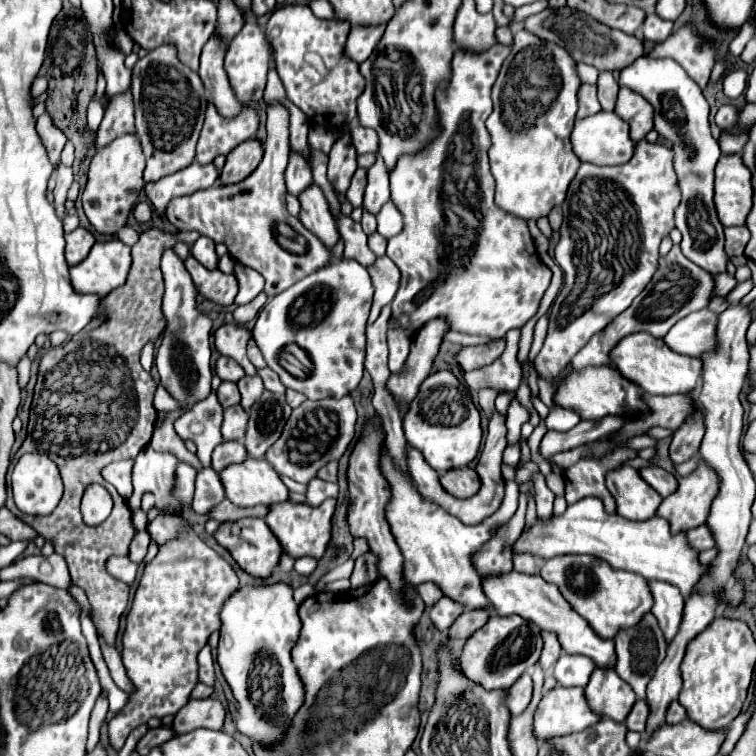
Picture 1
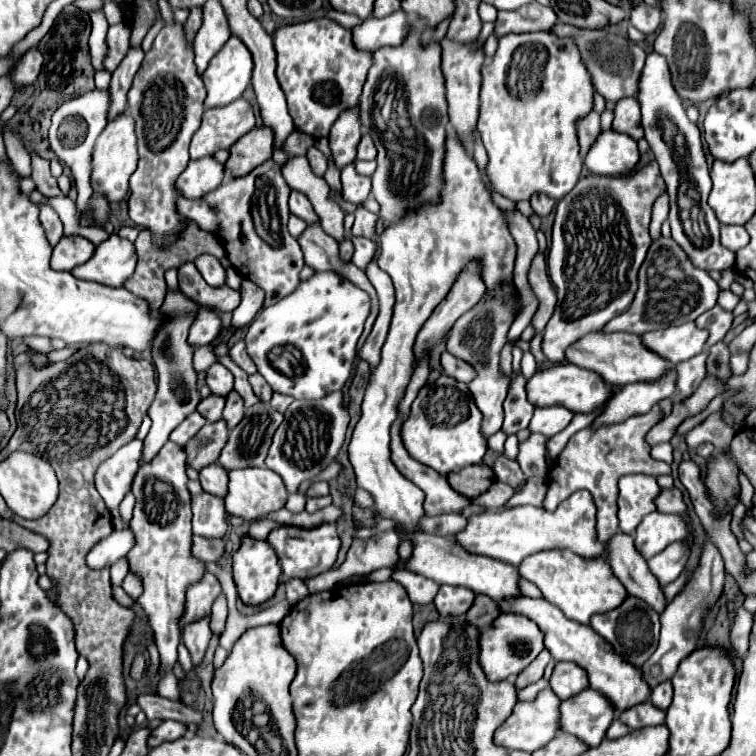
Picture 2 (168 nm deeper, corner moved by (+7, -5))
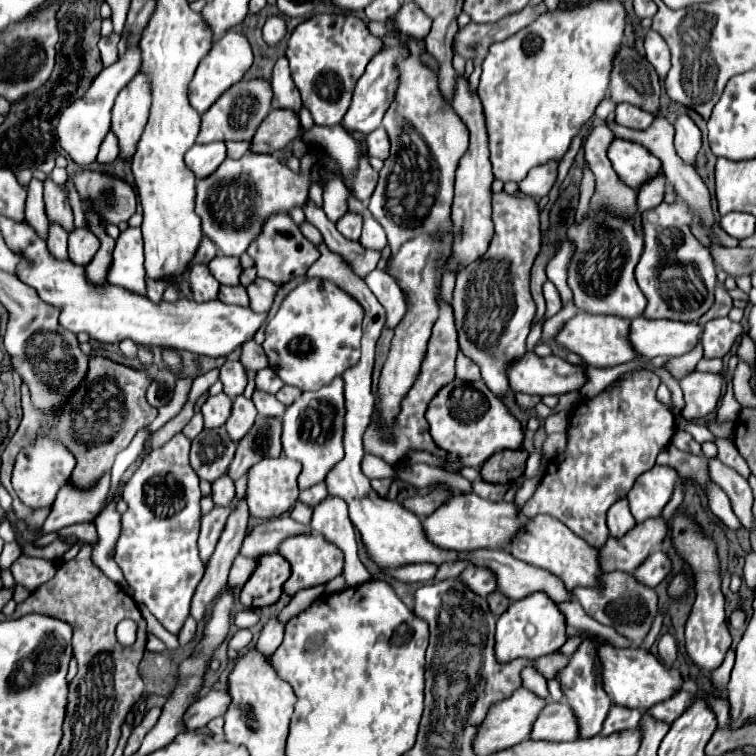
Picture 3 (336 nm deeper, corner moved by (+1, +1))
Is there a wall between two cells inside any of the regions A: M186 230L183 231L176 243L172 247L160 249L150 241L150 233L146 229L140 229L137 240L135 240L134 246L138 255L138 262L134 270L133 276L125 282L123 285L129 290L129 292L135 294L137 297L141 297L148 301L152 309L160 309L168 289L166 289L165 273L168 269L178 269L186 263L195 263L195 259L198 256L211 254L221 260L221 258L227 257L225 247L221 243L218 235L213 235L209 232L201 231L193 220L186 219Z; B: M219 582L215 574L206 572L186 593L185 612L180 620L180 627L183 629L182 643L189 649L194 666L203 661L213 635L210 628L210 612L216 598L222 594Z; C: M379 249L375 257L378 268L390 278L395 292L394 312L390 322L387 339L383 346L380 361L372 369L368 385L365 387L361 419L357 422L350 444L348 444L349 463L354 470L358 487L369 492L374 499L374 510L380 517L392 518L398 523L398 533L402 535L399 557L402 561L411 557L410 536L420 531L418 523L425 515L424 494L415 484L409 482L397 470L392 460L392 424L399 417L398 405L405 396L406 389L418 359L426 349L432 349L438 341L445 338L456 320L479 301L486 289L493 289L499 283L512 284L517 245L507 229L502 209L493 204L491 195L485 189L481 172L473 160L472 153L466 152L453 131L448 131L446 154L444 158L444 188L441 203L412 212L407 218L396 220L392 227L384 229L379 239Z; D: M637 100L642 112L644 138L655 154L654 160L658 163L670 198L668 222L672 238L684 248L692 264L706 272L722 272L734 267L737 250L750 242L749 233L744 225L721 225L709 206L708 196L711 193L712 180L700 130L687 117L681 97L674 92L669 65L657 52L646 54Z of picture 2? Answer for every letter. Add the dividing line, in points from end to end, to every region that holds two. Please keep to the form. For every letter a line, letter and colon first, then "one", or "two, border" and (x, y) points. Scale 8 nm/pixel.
A: one
B: two, border (209, 613), (207, 612), (190, 620), (182, 627)
C: two, border (486, 288), (475, 258), (460, 270), (416, 335), (414, 350), (417, 359)
D: two, border (721, 225), (719, 227), (719, 240), (725, 247), (735, 253)

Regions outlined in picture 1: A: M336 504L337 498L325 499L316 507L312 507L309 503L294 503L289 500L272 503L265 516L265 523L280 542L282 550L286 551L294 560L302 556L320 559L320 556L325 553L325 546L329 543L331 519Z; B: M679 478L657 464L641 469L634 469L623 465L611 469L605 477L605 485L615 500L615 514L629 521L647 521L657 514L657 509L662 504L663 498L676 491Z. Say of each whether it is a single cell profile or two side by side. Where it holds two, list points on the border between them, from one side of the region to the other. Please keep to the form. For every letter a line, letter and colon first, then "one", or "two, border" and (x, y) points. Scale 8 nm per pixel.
A: one
B: two, border (637, 469), (637, 473), (663, 497)

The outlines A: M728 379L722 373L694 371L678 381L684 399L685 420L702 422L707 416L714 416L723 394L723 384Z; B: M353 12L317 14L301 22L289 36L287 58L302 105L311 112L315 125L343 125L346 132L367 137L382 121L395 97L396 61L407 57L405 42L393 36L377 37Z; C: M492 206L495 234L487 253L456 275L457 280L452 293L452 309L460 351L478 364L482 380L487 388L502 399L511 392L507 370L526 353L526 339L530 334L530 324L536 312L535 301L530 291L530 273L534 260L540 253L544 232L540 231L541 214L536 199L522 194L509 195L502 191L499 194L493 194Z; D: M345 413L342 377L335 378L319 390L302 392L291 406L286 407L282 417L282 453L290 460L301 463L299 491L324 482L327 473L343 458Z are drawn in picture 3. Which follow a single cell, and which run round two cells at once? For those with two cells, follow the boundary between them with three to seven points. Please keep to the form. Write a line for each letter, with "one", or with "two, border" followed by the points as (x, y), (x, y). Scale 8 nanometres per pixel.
A: one
B: two, border (382, 38), (382, 49), (368, 62), (354, 85), (350, 103), (341, 121), (342, 124)
C: one
D: one

